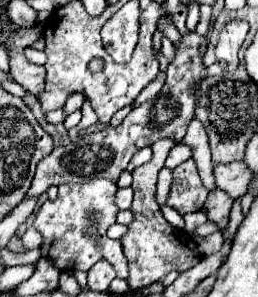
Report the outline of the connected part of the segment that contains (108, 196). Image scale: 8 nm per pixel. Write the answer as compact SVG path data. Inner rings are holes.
M93 178L81 184L61 184L59 186L59 196L55 200L45 200L43 206L39 208L33 226L41 232L43 244L41 244L41 256L49 262L59 272L69 272L69 270L83 270L87 272L97 260L107 258L113 268L117 270L119 278L127 278L127 258L123 254L121 240L111 240L105 232L111 224L117 222L117 204L115 204L115 192L117 184L105 178ZM89 214L97 214L97 236L91 238L87 234L89 228Z

